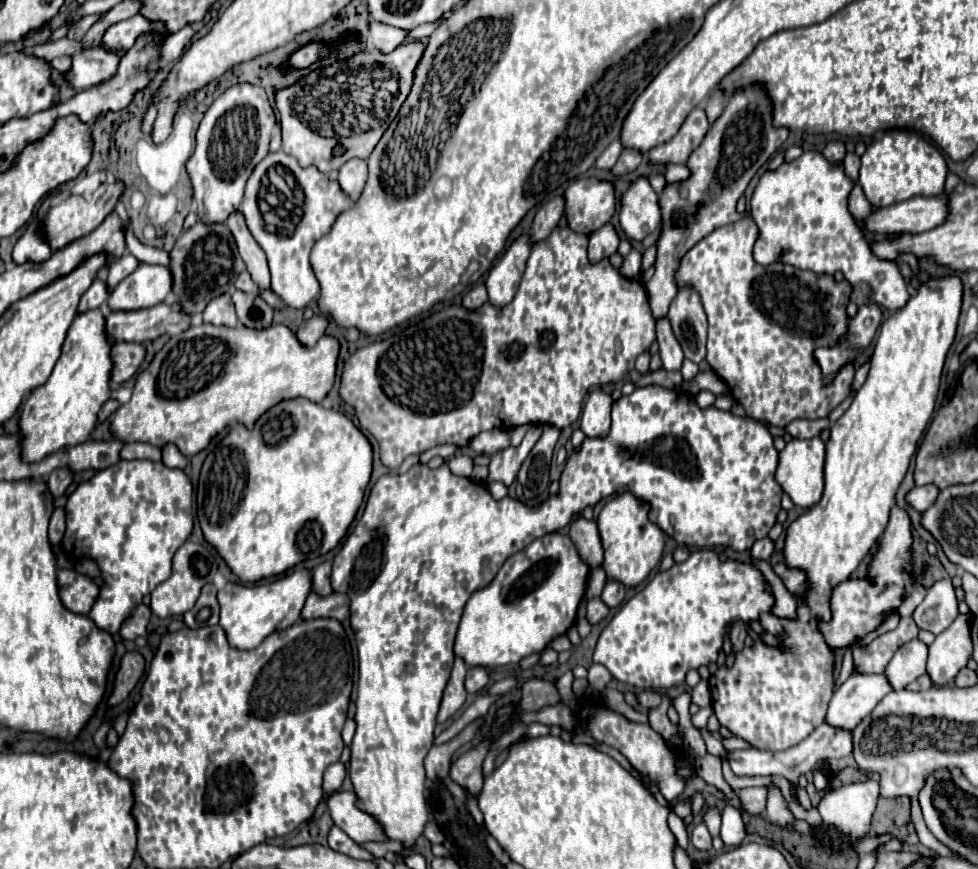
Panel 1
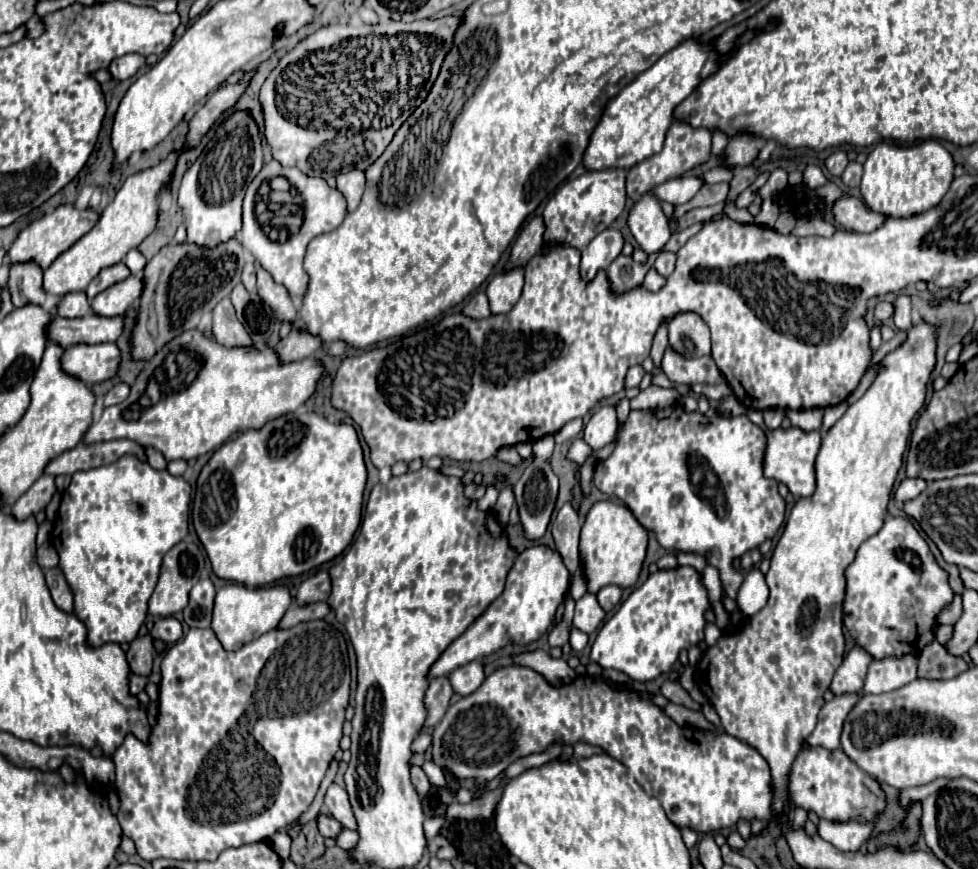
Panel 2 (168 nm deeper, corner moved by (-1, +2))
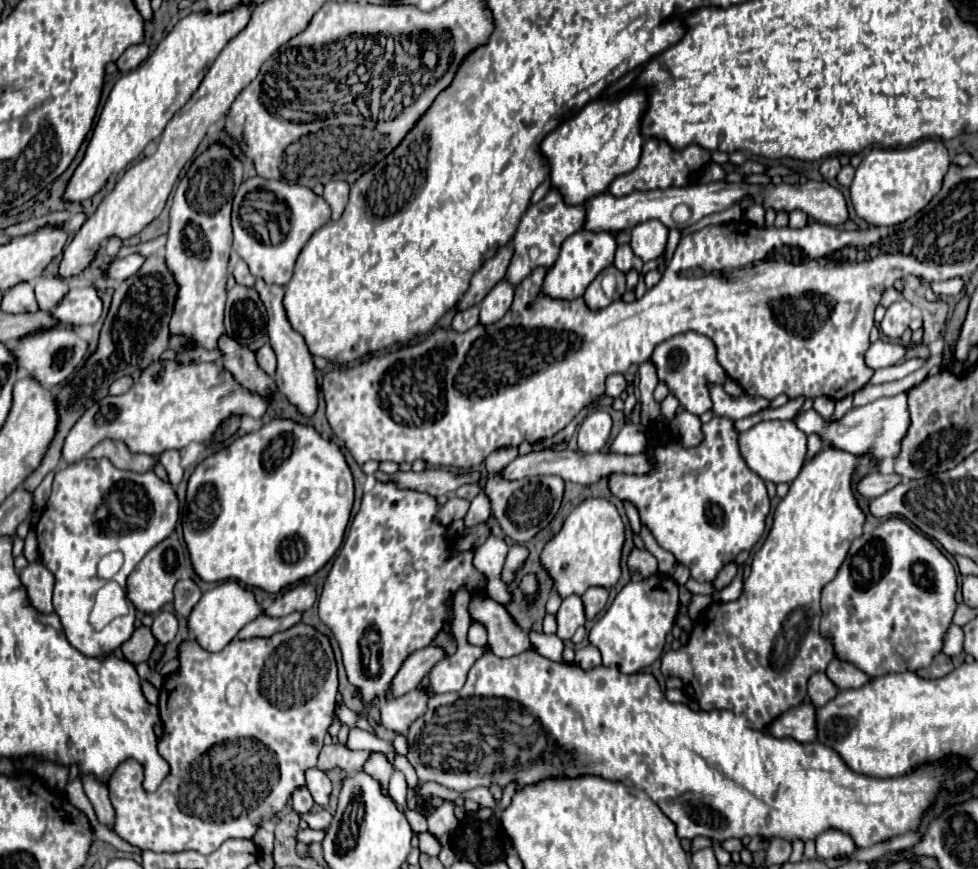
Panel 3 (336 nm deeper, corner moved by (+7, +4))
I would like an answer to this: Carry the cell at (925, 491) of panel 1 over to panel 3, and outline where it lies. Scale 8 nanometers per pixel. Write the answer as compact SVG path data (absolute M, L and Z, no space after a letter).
M874 472L874 474L870 474L870 476L866 476L866 478L862 478L858 482L858 492L862 496L876 498L876 496L882 496L884 492L892 490L900 482L902 482L900 474L880 474L880 472Z

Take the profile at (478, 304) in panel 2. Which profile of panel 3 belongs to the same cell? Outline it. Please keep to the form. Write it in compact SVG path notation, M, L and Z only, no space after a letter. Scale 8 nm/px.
M472 306L472 308L466 308L466 310L458 310L456 316L454 316L454 322L452 322L452 328L458 330L458 332L466 332L468 328L476 326L478 324L478 306Z

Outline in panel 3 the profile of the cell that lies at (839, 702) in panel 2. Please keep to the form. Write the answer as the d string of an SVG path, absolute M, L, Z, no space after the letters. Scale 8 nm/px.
M806 702L802 706L796 706L788 712L784 712L776 722L770 724L772 736L788 736L800 742L816 742L816 706L812 702Z

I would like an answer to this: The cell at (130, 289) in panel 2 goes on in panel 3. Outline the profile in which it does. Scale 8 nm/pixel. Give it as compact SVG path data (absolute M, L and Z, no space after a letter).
M96 286L72 288L66 298L54 310L54 316L62 324L74 326L90 326L102 314L102 298L98 296Z

